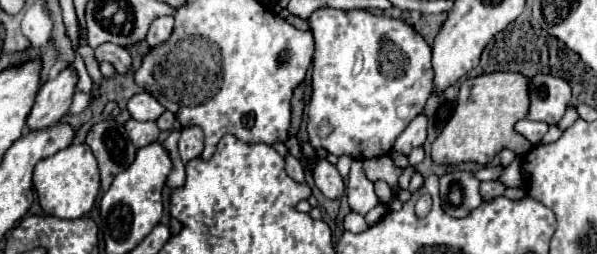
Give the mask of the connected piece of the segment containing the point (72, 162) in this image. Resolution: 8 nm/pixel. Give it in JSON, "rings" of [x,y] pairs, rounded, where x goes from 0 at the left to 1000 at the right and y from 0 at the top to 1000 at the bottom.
{"rings":[[[116,571],[112,587],[92,602],[62,642],[55,681],[55,736],[62,752],[62,783],[69,823],[79,846],[99,862],[132,862],[152,831],[162,768],[166,768],[166,673],[162,634],[146,571]]]}

